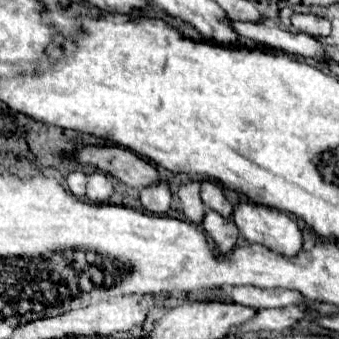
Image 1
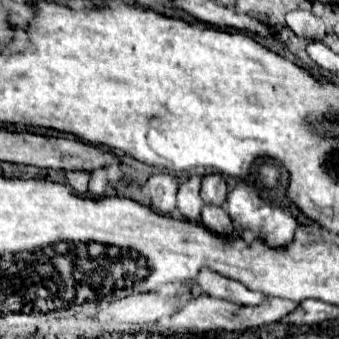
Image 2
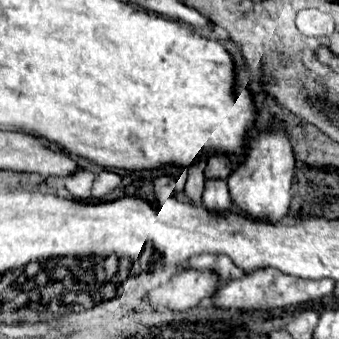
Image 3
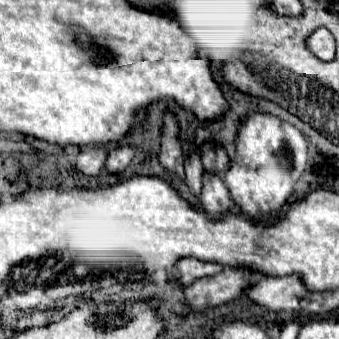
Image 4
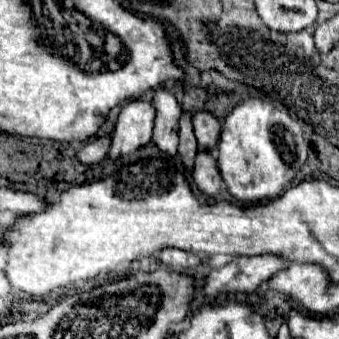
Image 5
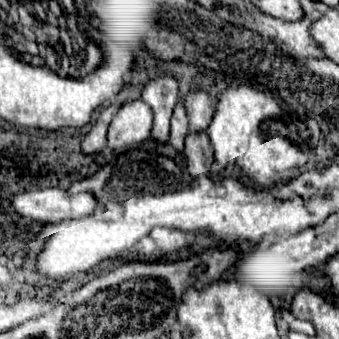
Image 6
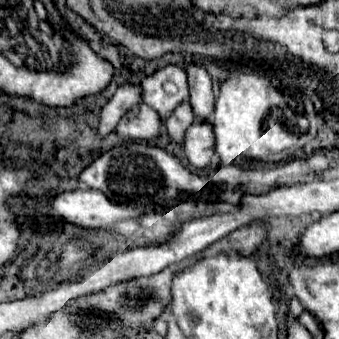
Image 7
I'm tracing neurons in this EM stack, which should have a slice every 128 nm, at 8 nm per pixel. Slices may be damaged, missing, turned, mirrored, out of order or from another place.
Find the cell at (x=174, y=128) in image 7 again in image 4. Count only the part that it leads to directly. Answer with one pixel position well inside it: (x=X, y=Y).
(x=194, y=172)

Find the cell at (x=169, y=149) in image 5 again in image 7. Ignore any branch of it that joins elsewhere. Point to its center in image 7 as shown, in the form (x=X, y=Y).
(x=167, y=89)

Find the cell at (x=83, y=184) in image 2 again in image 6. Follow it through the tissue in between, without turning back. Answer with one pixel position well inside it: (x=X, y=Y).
(x=92, y=144)

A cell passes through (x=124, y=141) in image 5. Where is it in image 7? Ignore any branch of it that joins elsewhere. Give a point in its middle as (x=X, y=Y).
(x=140, y=125)

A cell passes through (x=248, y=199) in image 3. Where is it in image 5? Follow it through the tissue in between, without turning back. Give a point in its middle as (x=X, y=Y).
(x=260, y=147)

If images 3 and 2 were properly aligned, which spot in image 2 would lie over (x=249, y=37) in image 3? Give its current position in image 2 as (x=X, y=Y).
(x=251, y=24)

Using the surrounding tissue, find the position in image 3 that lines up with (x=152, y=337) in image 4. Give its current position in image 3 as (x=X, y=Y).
(x=149, y=330)

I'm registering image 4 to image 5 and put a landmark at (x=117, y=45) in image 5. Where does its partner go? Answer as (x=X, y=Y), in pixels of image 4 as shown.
(x=110, y=45)

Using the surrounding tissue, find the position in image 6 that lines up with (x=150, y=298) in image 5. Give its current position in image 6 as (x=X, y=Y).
(x=158, y=294)

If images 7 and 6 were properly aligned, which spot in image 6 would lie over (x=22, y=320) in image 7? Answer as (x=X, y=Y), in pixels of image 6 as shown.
(x=41, y=309)

